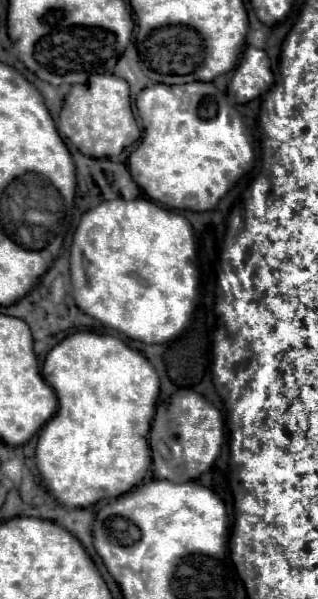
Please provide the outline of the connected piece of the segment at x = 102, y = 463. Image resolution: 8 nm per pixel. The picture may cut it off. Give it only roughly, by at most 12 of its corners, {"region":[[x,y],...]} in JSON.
{"region":[[115,336],[43,362],[37,468],[87,508],[151,464],[159,376]]}

